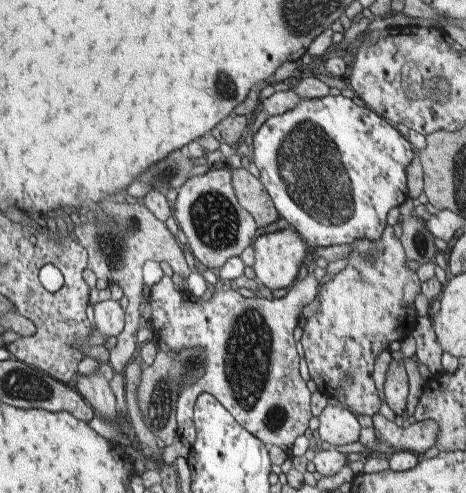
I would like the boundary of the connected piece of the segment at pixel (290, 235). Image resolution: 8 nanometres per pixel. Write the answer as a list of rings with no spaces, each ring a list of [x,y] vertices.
[[[288,226],[287,228],[261,235],[253,242],[255,252],[255,262],[253,265],[255,281],[259,284],[274,290],[275,288],[288,288],[296,282],[298,272],[304,264],[305,258],[309,254],[313,254],[315,258],[322,256],[328,262],[346,258],[352,253],[353,245],[338,245],[322,248],[312,248],[305,240],[294,230]]]

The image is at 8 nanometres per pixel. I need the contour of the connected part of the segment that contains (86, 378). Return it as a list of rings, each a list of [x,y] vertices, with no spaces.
[[[103,363],[96,373],[91,375],[79,374],[74,386],[82,398],[94,409],[95,414],[108,421],[114,421],[118,413],[116,397],[110,388],[110,381],[114,375],[110,366]]]

